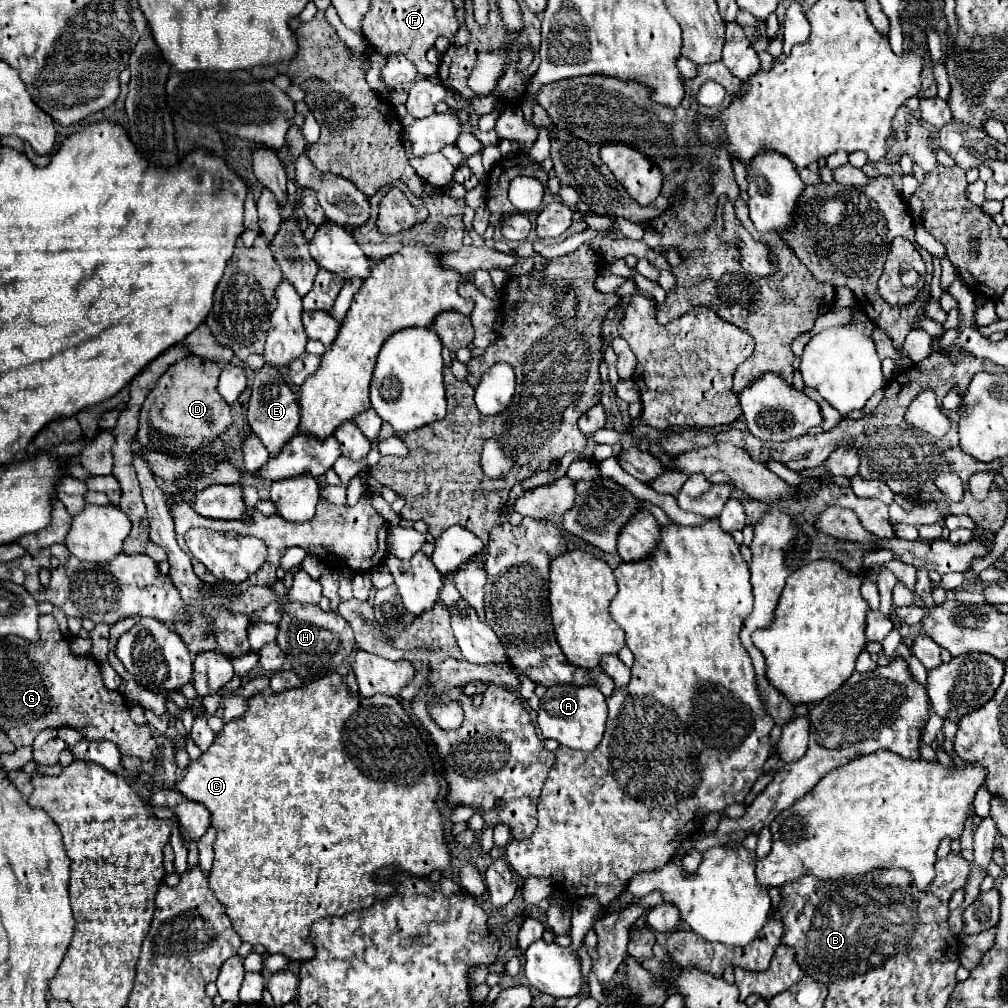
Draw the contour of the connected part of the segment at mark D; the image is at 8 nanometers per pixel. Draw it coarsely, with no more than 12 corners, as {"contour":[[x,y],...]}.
{"contour":[[171,364],[143,402],[143,448],[199,448],[233,418],[221,366]]}

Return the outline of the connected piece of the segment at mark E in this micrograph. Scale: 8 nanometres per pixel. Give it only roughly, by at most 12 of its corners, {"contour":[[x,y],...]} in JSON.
{"contour":[[279,366],[253,374],[249,428],[275,456],[297,434],[297,396]]}

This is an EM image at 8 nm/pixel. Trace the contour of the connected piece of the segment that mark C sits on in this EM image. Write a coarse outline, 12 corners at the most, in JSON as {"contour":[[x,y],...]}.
{"contour":[[331,672],[255,694],[177,790],[233,930],[451,862],[435,746]]}

